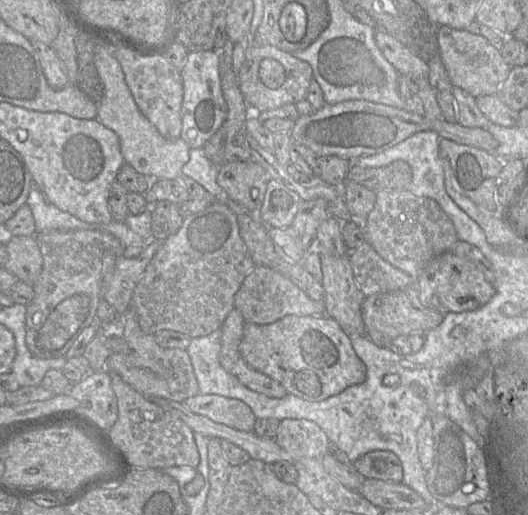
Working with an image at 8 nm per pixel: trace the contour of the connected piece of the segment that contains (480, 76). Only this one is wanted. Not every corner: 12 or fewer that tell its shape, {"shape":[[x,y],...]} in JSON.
{"shape":[[446,25],[438,53],[453,87],[496,94],[510,73],[486,39]]}

